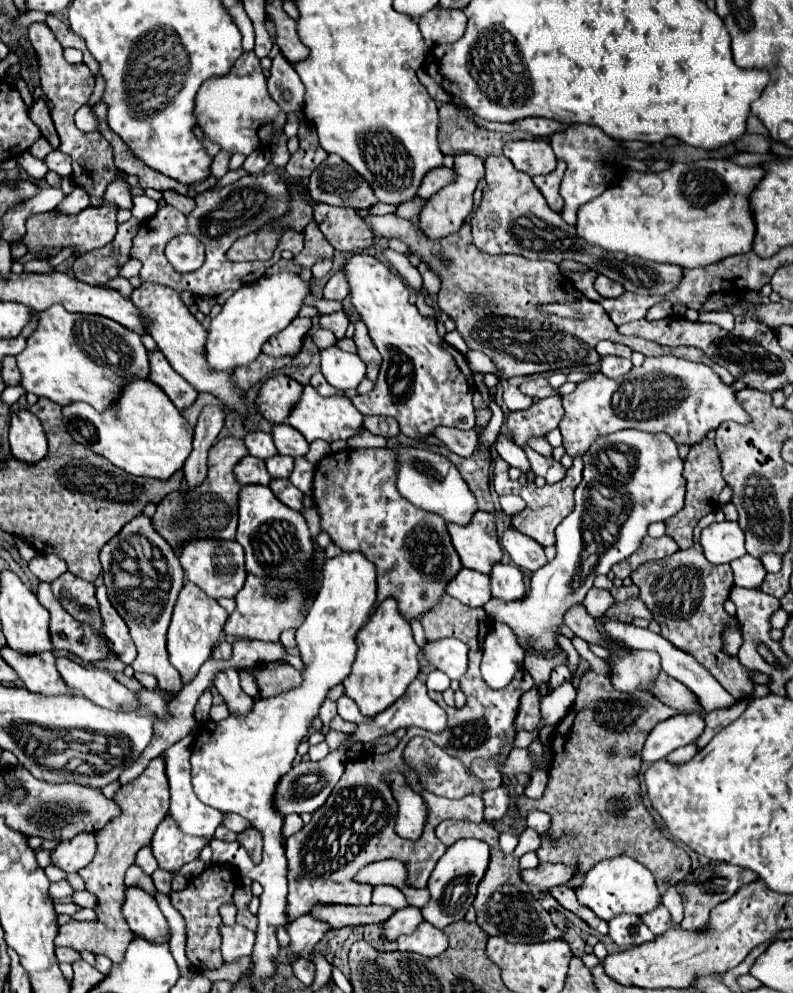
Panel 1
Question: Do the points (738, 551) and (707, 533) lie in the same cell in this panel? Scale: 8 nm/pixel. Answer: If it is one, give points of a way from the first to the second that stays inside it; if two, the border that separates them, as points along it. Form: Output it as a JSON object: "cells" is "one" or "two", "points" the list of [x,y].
{"cells":"one","points":[[720,544]]}

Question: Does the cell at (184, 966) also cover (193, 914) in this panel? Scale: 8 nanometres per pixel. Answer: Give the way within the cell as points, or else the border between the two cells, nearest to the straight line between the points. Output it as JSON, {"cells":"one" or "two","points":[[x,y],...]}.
{"cells":"two","points":[[169,895],[172,906],[180,914],[182,914],[183,919],[186,921],[187,940],[185,943],[185,953],[190,962]]}

